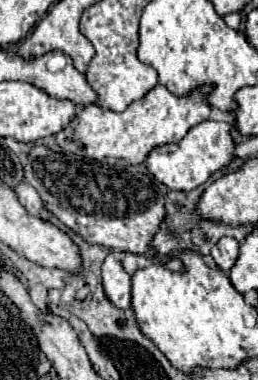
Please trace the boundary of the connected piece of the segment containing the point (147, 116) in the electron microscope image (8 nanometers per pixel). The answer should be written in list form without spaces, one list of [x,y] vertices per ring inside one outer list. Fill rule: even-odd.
[[[156,85],[146,97],[130,103],[124,113],[90,105],[82,109],[68,127],[56,133],[54,141],[64,153],[78,153],[86,159],[102,161],[112,167],[138,165],[154,147],[178,143],[190,127],[208,119],[210,105],[204,103],[208,91],[210,87],[200,87],[200,91],[188,97],[176,97],[164,85]]]

